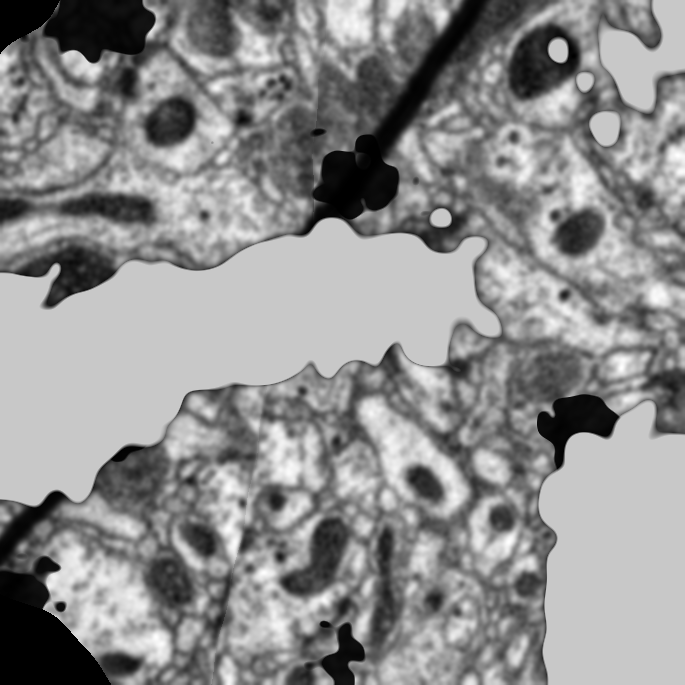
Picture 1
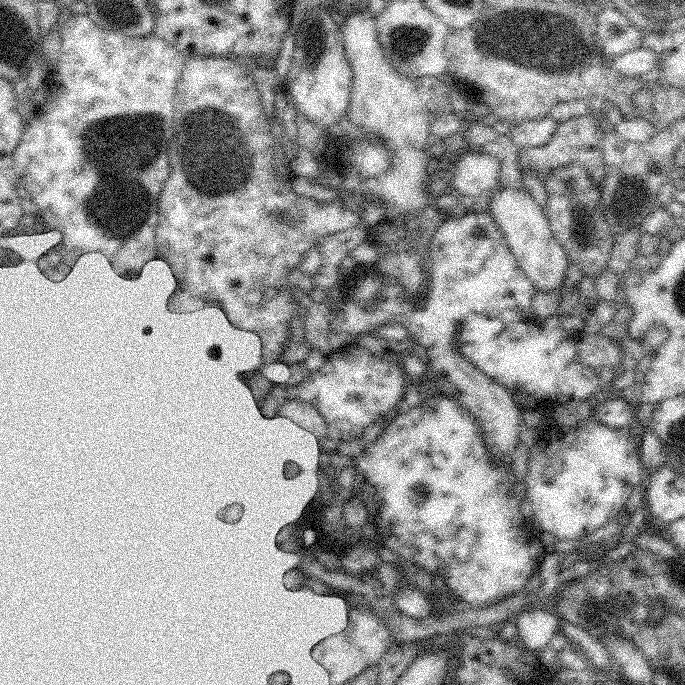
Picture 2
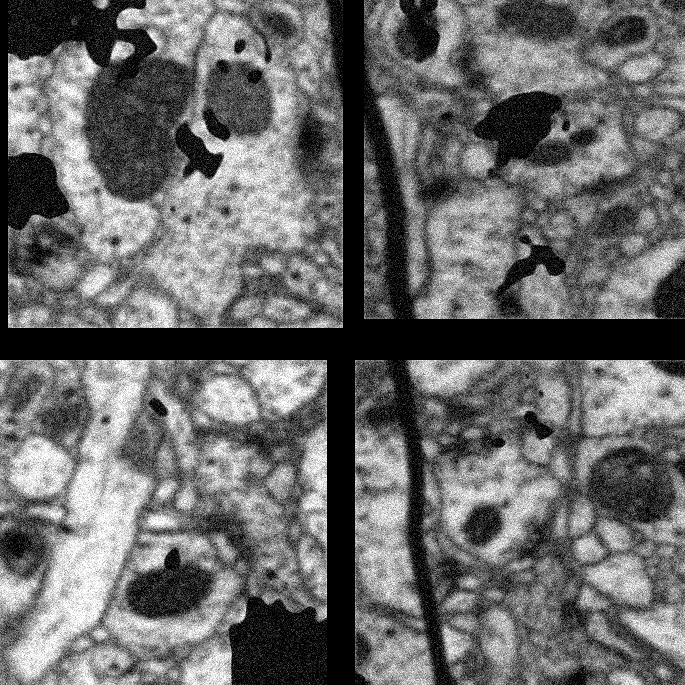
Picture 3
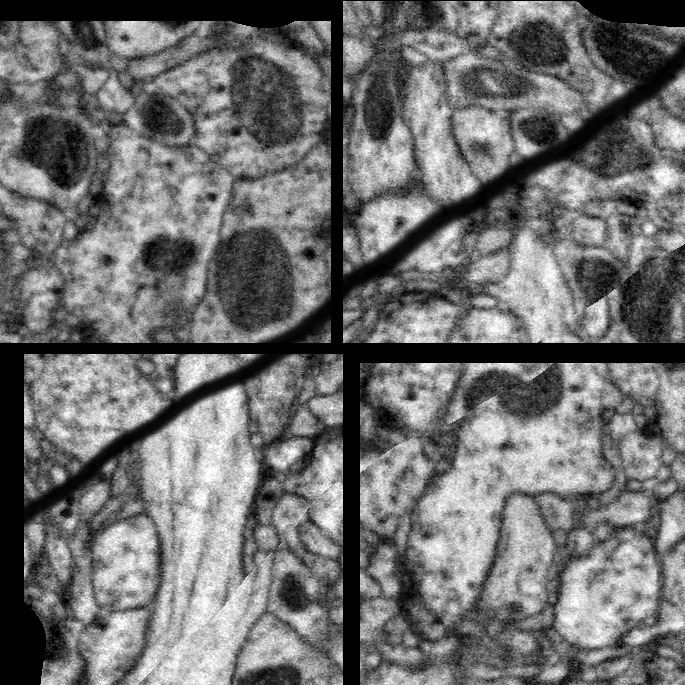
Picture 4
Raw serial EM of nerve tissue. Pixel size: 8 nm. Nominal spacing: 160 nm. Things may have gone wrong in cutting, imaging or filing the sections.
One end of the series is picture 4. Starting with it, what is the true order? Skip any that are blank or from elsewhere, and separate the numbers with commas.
4, 2, 3, 1

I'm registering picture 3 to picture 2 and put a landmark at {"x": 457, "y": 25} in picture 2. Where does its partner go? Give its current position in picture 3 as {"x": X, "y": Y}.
{"x": 475, "y": 7}

